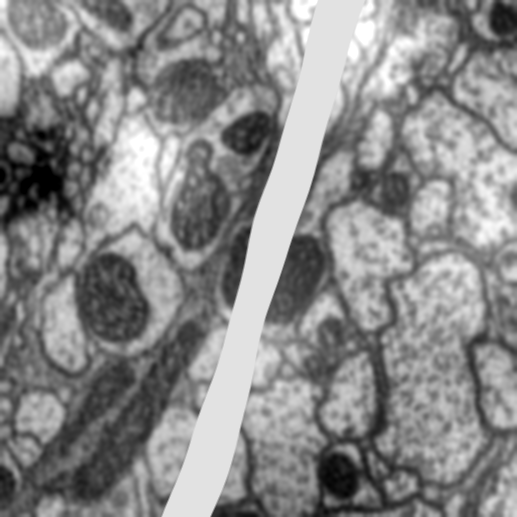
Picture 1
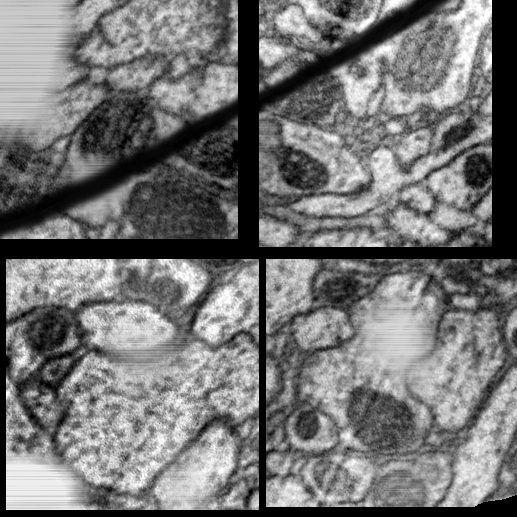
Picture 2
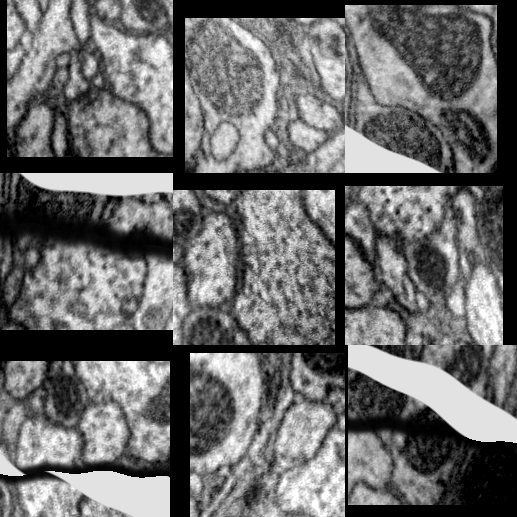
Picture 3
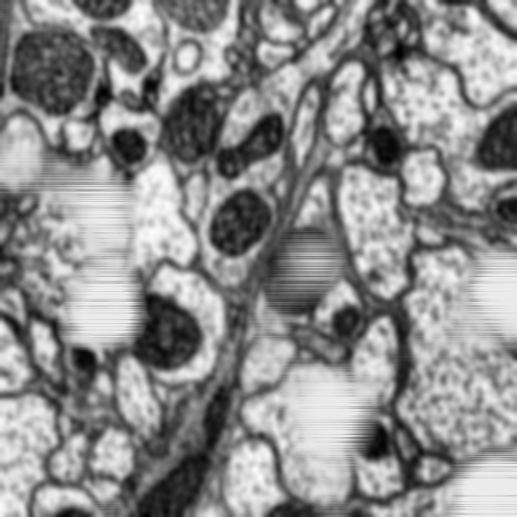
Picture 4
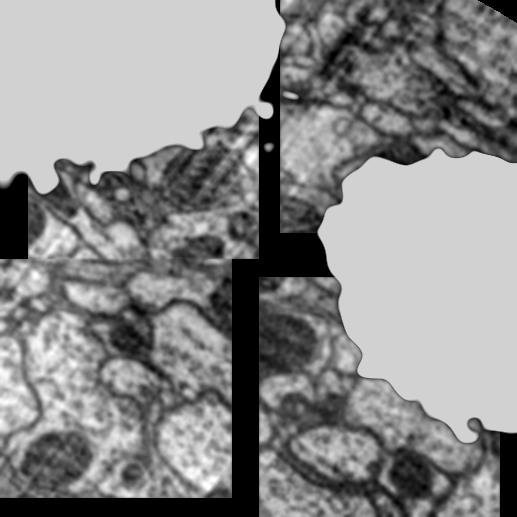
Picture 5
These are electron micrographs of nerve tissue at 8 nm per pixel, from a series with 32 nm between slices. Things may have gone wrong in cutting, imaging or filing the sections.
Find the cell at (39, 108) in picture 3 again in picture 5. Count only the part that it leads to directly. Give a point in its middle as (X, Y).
(103, 299)

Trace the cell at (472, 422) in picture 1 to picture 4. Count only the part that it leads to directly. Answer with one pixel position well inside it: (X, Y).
(466, 394)

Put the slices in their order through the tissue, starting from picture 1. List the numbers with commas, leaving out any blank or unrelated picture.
1, 5, 2, 4, 3

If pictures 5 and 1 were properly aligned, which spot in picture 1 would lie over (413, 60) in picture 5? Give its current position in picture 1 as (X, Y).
(8, 243)

